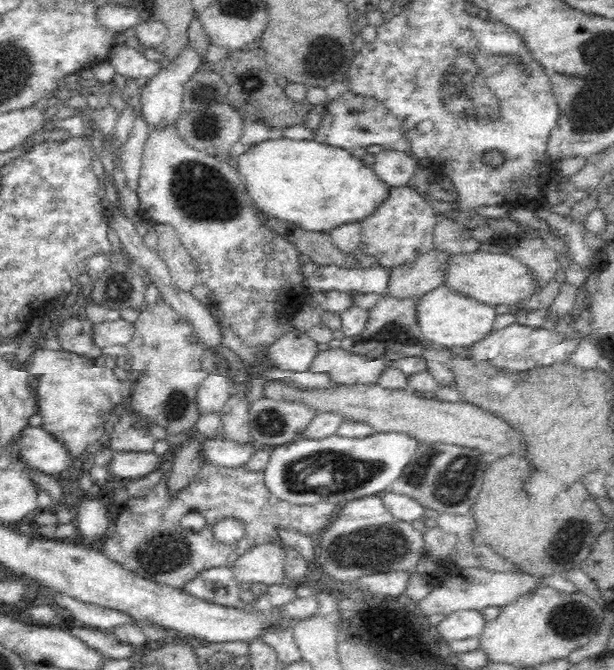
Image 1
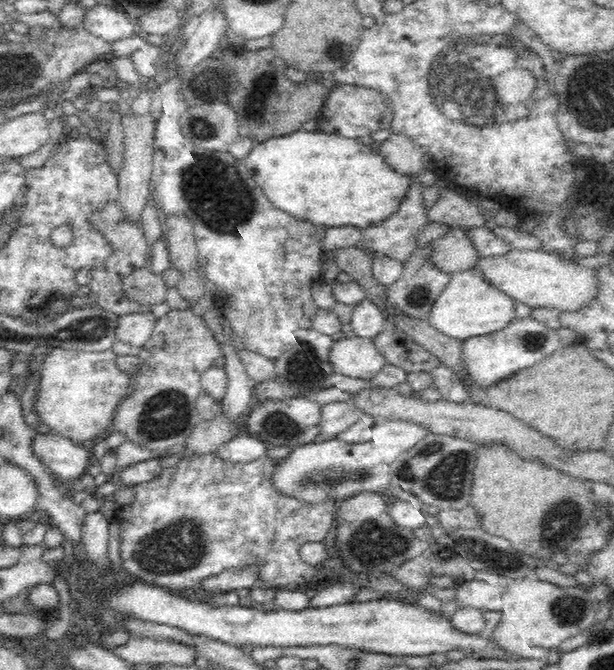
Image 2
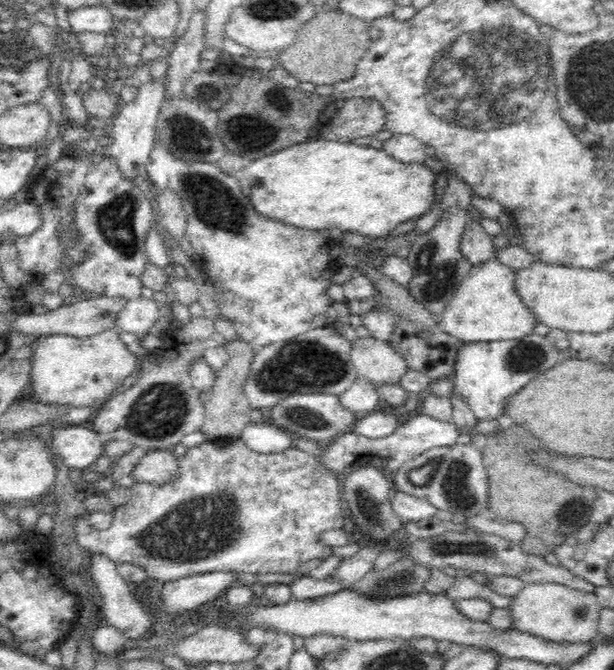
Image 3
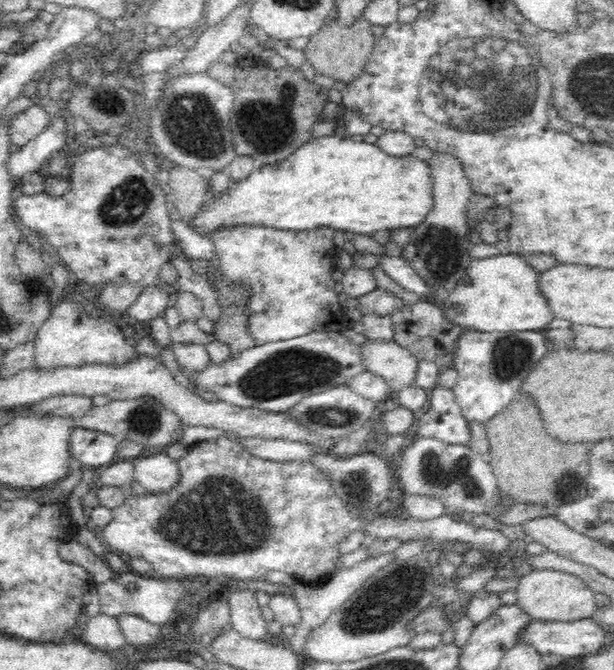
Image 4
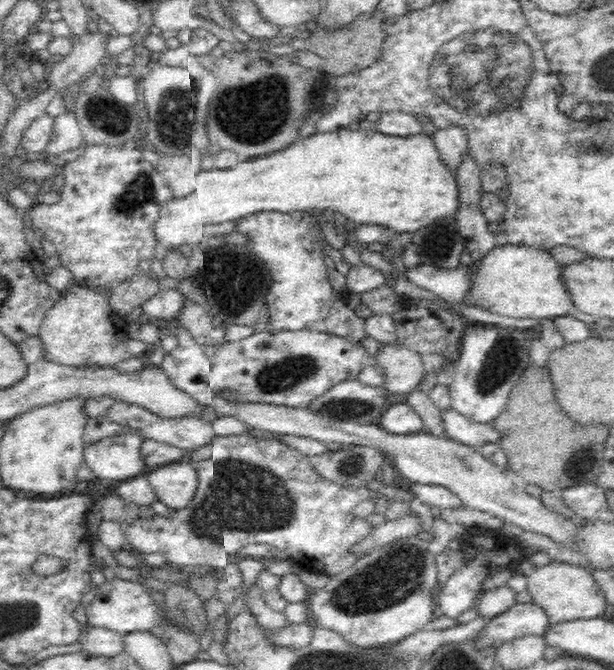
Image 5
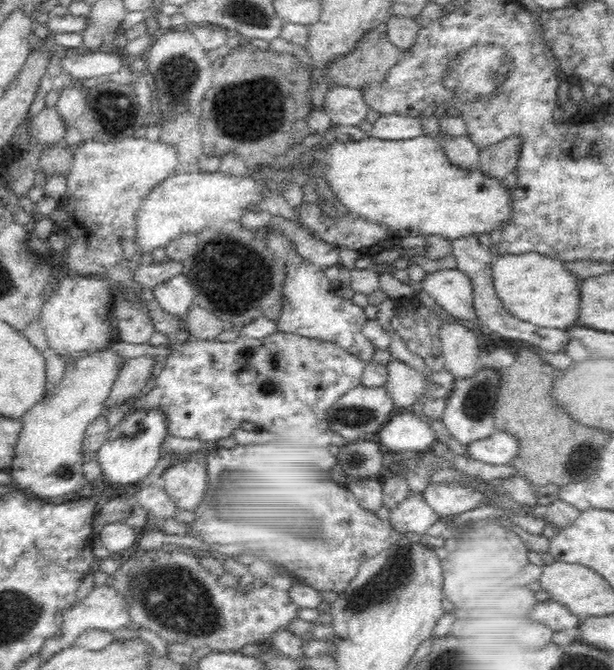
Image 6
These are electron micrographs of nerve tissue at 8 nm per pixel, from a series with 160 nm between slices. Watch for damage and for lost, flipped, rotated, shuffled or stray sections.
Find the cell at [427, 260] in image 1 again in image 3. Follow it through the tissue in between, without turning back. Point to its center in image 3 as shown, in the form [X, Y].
[476, 246]

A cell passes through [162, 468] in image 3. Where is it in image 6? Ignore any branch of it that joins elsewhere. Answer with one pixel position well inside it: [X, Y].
[186, 482]

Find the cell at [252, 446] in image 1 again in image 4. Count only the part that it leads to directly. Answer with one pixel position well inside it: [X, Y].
[277, 451]

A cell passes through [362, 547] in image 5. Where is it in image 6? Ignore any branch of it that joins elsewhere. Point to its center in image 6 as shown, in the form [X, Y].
[413, 516]

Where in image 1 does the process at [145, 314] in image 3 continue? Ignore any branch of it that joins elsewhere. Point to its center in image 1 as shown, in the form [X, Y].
[110, 333]

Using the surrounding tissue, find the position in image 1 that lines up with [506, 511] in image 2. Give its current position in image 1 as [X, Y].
[518, 516]

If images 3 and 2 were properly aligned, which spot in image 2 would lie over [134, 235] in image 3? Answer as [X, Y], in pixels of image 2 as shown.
[139, 238]

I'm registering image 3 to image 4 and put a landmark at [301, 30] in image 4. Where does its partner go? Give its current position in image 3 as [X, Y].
[287, 39]

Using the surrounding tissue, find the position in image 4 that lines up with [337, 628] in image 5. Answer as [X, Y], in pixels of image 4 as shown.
[338, 651]

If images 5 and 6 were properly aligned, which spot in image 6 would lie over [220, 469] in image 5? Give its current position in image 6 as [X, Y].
[218, 475]

